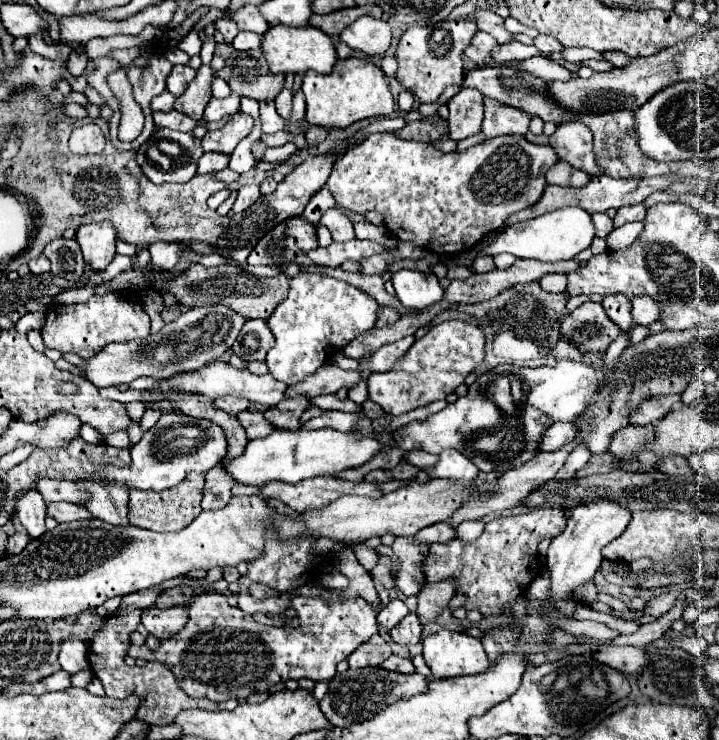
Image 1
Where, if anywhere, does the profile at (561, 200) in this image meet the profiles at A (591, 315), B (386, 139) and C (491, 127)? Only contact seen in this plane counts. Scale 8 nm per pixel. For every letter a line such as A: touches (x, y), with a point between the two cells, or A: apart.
A: apart
B: touches (525, 208)
C: apart

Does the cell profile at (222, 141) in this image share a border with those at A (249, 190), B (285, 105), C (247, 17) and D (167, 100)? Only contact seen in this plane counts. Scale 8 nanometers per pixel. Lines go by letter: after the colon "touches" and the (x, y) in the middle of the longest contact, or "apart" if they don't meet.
A: apart
B: apart
C: apart
D: apart

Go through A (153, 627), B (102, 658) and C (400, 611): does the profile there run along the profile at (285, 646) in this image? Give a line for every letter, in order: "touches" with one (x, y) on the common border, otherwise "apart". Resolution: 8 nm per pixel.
A: touches (183, 626)
B: touches (183, 690)
C: touches (376, 615)

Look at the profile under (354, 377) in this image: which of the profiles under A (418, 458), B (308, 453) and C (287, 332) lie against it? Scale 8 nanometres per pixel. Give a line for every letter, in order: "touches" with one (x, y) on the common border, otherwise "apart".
A: apart
B: apart
C: touches (308, 375)

